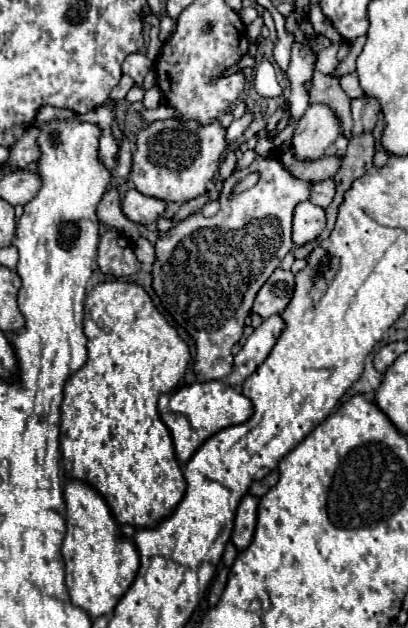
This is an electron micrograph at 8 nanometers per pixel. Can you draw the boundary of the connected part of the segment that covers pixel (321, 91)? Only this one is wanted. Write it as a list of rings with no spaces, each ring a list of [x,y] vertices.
[[[314,71],[312,77],[312,91],[310,91],[310,105],[314,103],[324,103],[328,105],[338,121],[342,135],[346,139],[352,139],[352,115],[350,115],[350,97],[344,93],[340,87],[338,79],[332,75],[324,75],[320,71]]]

